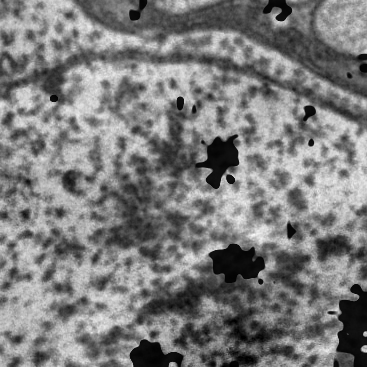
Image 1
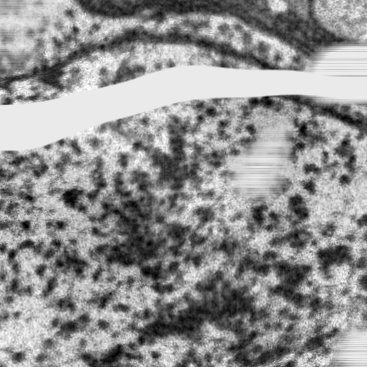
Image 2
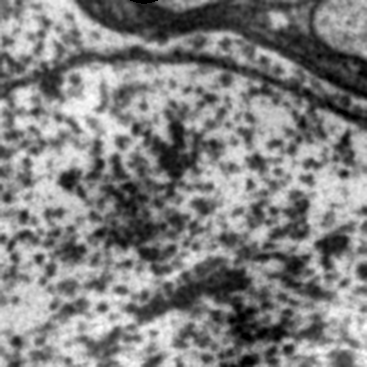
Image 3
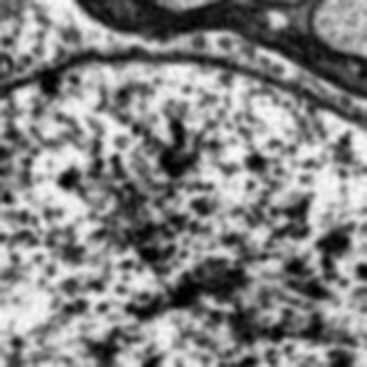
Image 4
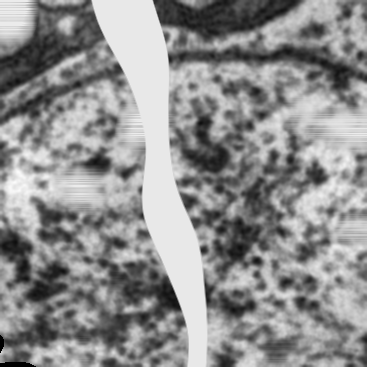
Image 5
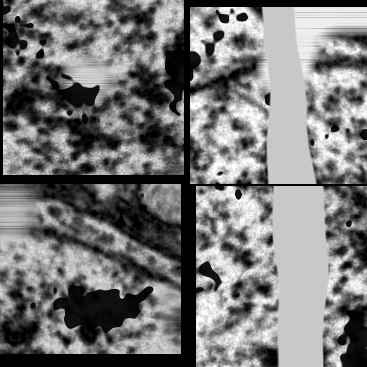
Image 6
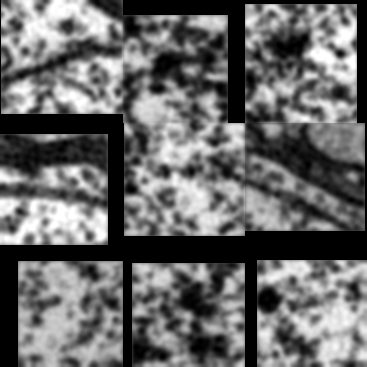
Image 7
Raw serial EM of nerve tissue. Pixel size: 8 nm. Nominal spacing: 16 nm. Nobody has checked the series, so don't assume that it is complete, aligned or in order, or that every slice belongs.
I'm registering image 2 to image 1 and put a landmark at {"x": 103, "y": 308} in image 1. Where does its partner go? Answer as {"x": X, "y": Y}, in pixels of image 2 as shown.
{"x": 105, "y": 326}

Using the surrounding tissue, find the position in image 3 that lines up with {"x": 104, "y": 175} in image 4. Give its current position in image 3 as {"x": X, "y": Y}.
{"x": 104, "y": 175}

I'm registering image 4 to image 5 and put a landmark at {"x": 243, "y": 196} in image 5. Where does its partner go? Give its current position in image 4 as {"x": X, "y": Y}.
{"x": 146, "y": 201}

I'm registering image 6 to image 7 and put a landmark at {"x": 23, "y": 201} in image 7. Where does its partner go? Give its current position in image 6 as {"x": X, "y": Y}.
{"x": 366, "y": 74}

